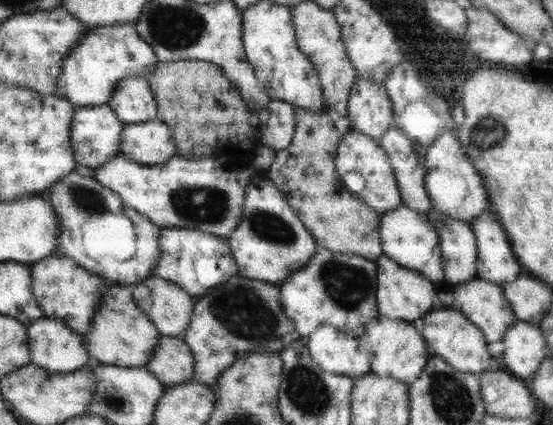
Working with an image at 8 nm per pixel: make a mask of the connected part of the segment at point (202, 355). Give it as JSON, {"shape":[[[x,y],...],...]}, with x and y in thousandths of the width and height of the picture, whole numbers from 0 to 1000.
{"shape":[[[429,645],[351,704],[349,739],[329,795],[353,845],[347,892],[363,904],[383,911],[405,871],[441,831],[503,833],[548,800],[512,734],[503,671]]]}

